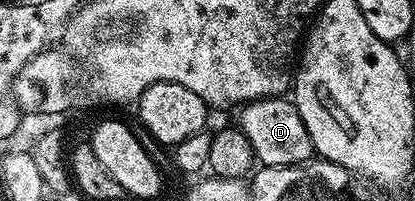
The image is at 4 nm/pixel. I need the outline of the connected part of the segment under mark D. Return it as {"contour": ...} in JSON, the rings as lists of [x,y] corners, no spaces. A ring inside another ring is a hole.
{"contour":[[[288,98],[257,99],[254,103],[244,104],[236,115],[235,126],[244,133],[247,141],[251,141],[251,149],[261,167],[290,167],[314,158],[307,125],[303,125],[303,117],[299,117],[296,105]]]}

